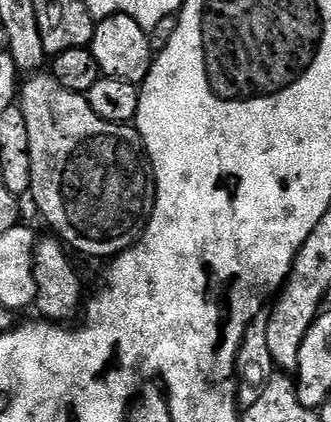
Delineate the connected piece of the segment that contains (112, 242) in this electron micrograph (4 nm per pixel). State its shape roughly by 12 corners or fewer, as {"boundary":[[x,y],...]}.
{"boundary":[[53,73],[21,84],[28,192],[67,248],[137,243],[154,169]]}

